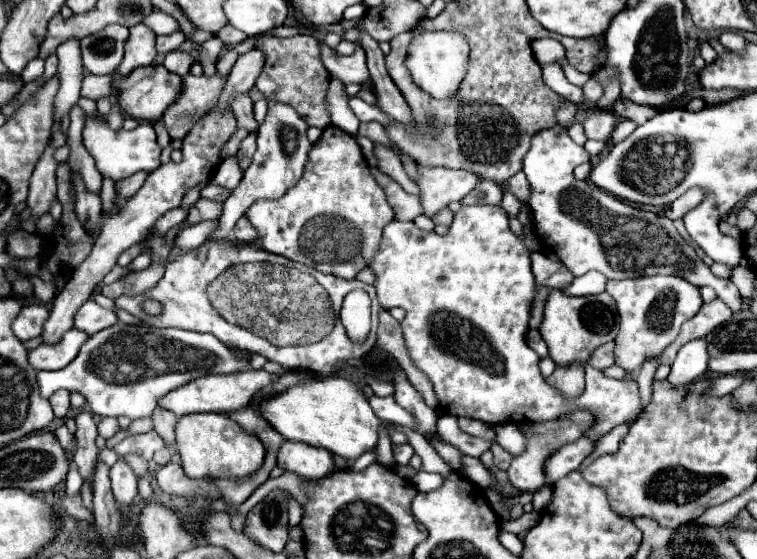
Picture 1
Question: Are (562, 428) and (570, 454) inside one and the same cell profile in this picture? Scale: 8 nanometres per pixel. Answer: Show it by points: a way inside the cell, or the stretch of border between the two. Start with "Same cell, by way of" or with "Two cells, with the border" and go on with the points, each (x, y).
Two cells, with the border (547, 483), (545, 465), (550, 456), (558, 452), (566, 444), (585, 437)

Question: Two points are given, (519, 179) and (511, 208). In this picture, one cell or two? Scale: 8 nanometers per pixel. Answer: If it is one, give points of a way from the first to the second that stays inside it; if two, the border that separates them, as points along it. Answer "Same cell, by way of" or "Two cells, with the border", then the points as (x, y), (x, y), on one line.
Two cells, with the border (503, 191), (512, 193), (514, 196), (518, 197), (518, 200), (521, 200), (523, 203), (526, 204)

